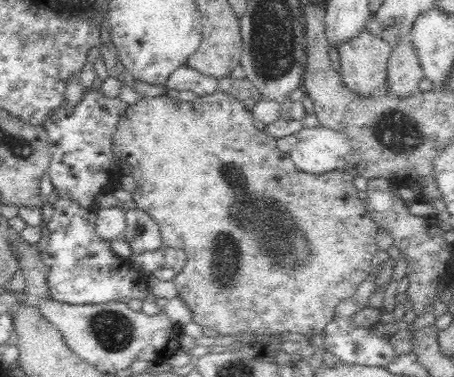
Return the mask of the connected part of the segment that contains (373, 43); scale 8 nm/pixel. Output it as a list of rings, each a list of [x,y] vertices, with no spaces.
[[[366,28],[355,38],[343,42],[338,47],[339,71],[341,80],[346,88],[358,96],[371,96],[375,92],[385,92],[388,60],[392,47],[379,36],[372,34]]]

